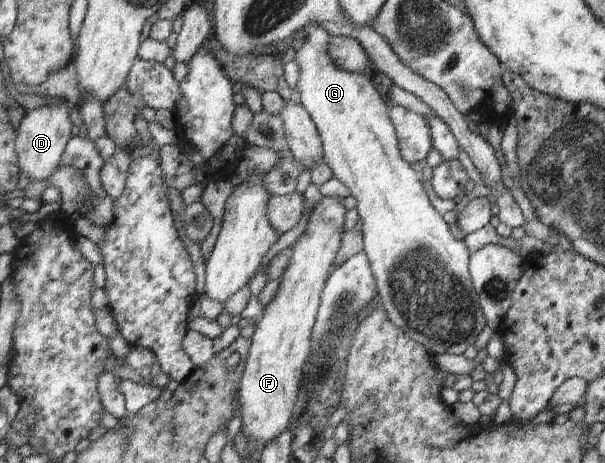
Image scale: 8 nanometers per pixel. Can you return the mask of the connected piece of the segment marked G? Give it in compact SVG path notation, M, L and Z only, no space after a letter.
M309 22L291 34L290 46L300 69L295 90L299 103L311 116L321 138L322 162L331 168L334 177L348 187L357 200L356 210L363 223L364 252L376 279L378 303L387 311L393 325L402 329L413 341L424 345L431 354L450 353L461 359L465 349L477 341L477 336L486 326L469 271L471 253L464 240L453 237L449 225L431 205L419 174L401 155L384 99L367 76L339 69L330 60L330 39L330 33L315 22Z

